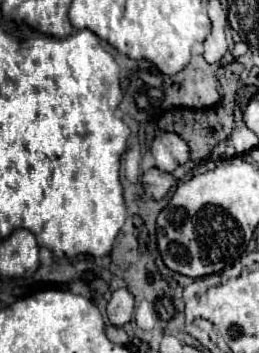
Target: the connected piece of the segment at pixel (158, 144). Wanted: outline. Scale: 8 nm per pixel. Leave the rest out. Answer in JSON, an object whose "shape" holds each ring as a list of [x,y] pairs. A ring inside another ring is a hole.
{"shape":[[[163,133],[153,139],[151,153],[155,157],[155,167],[173,173],[179,165],[189,161],[189,145],[175,133]]]}

